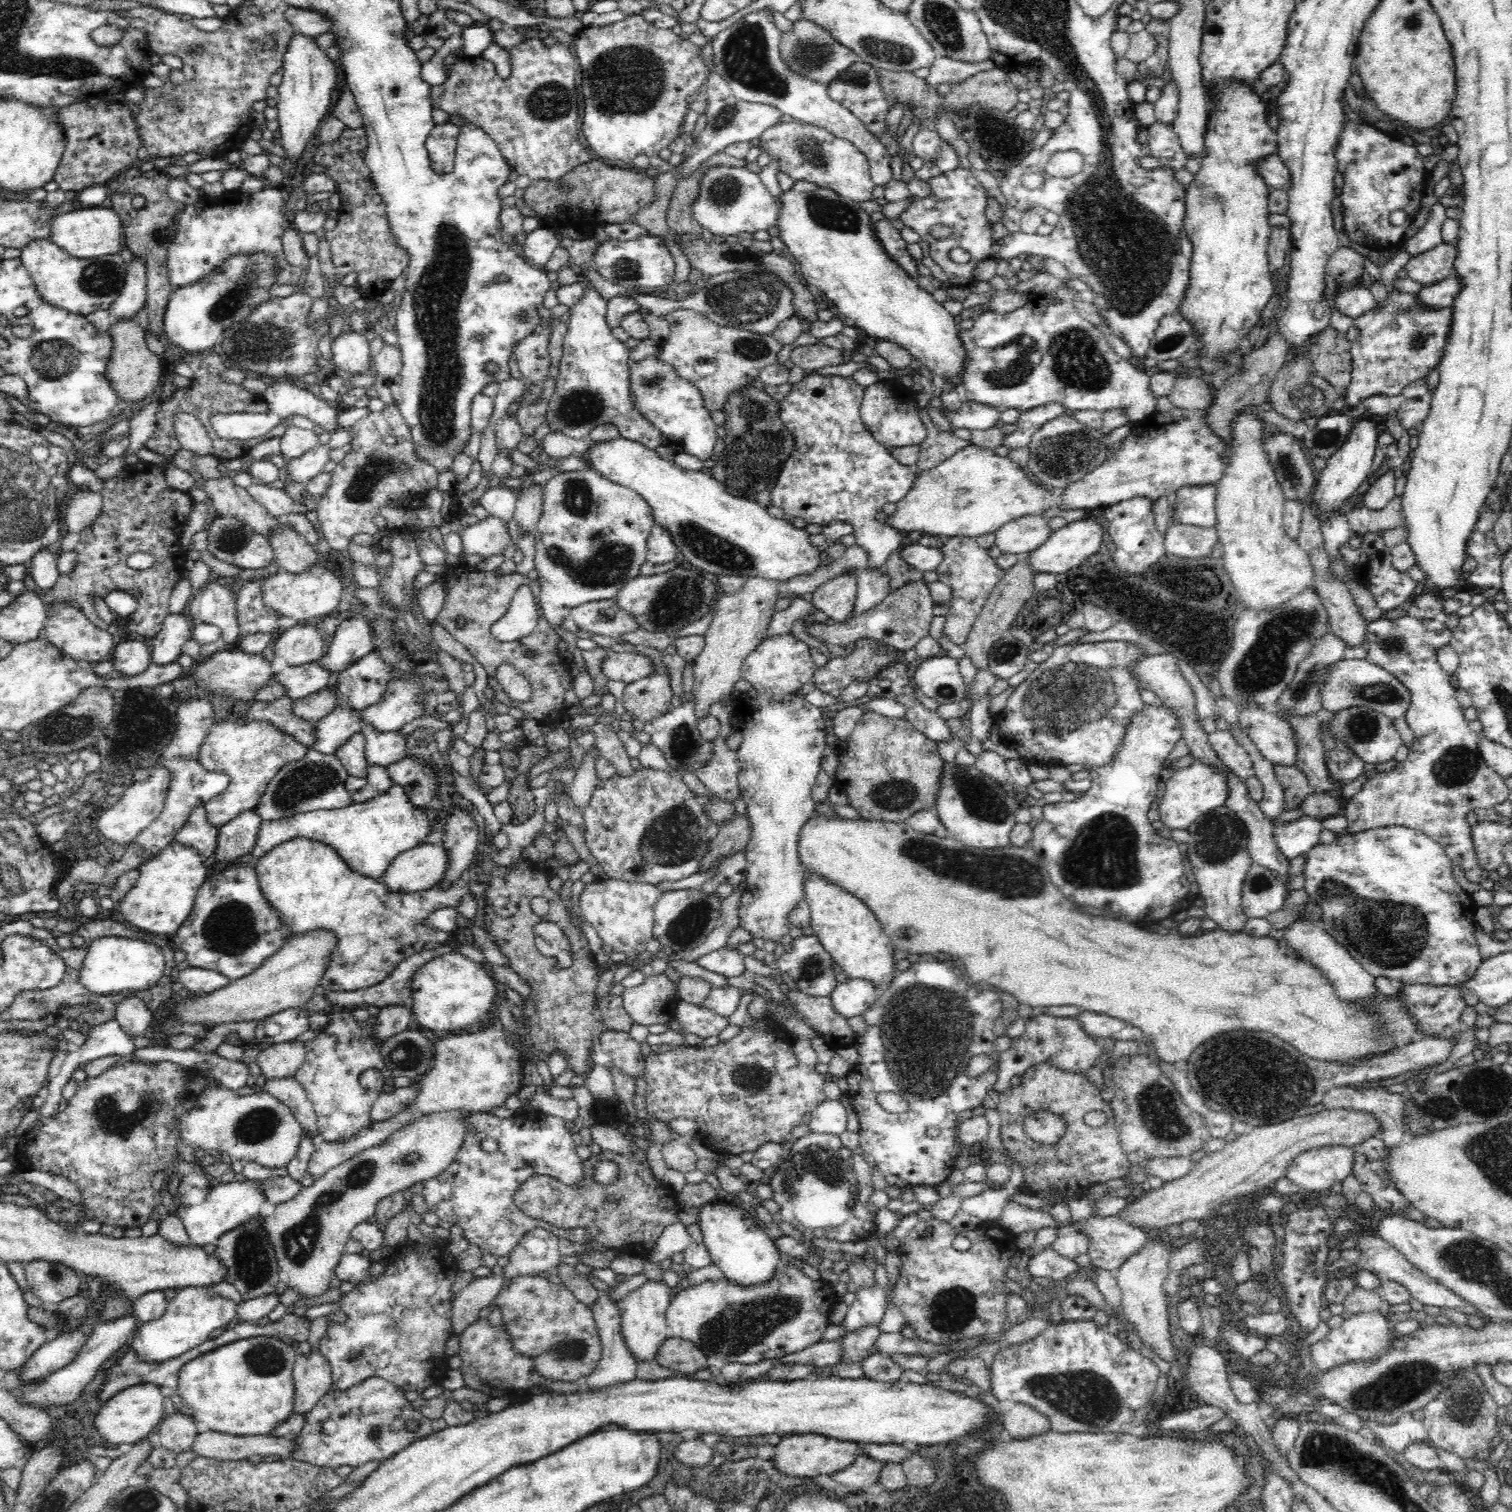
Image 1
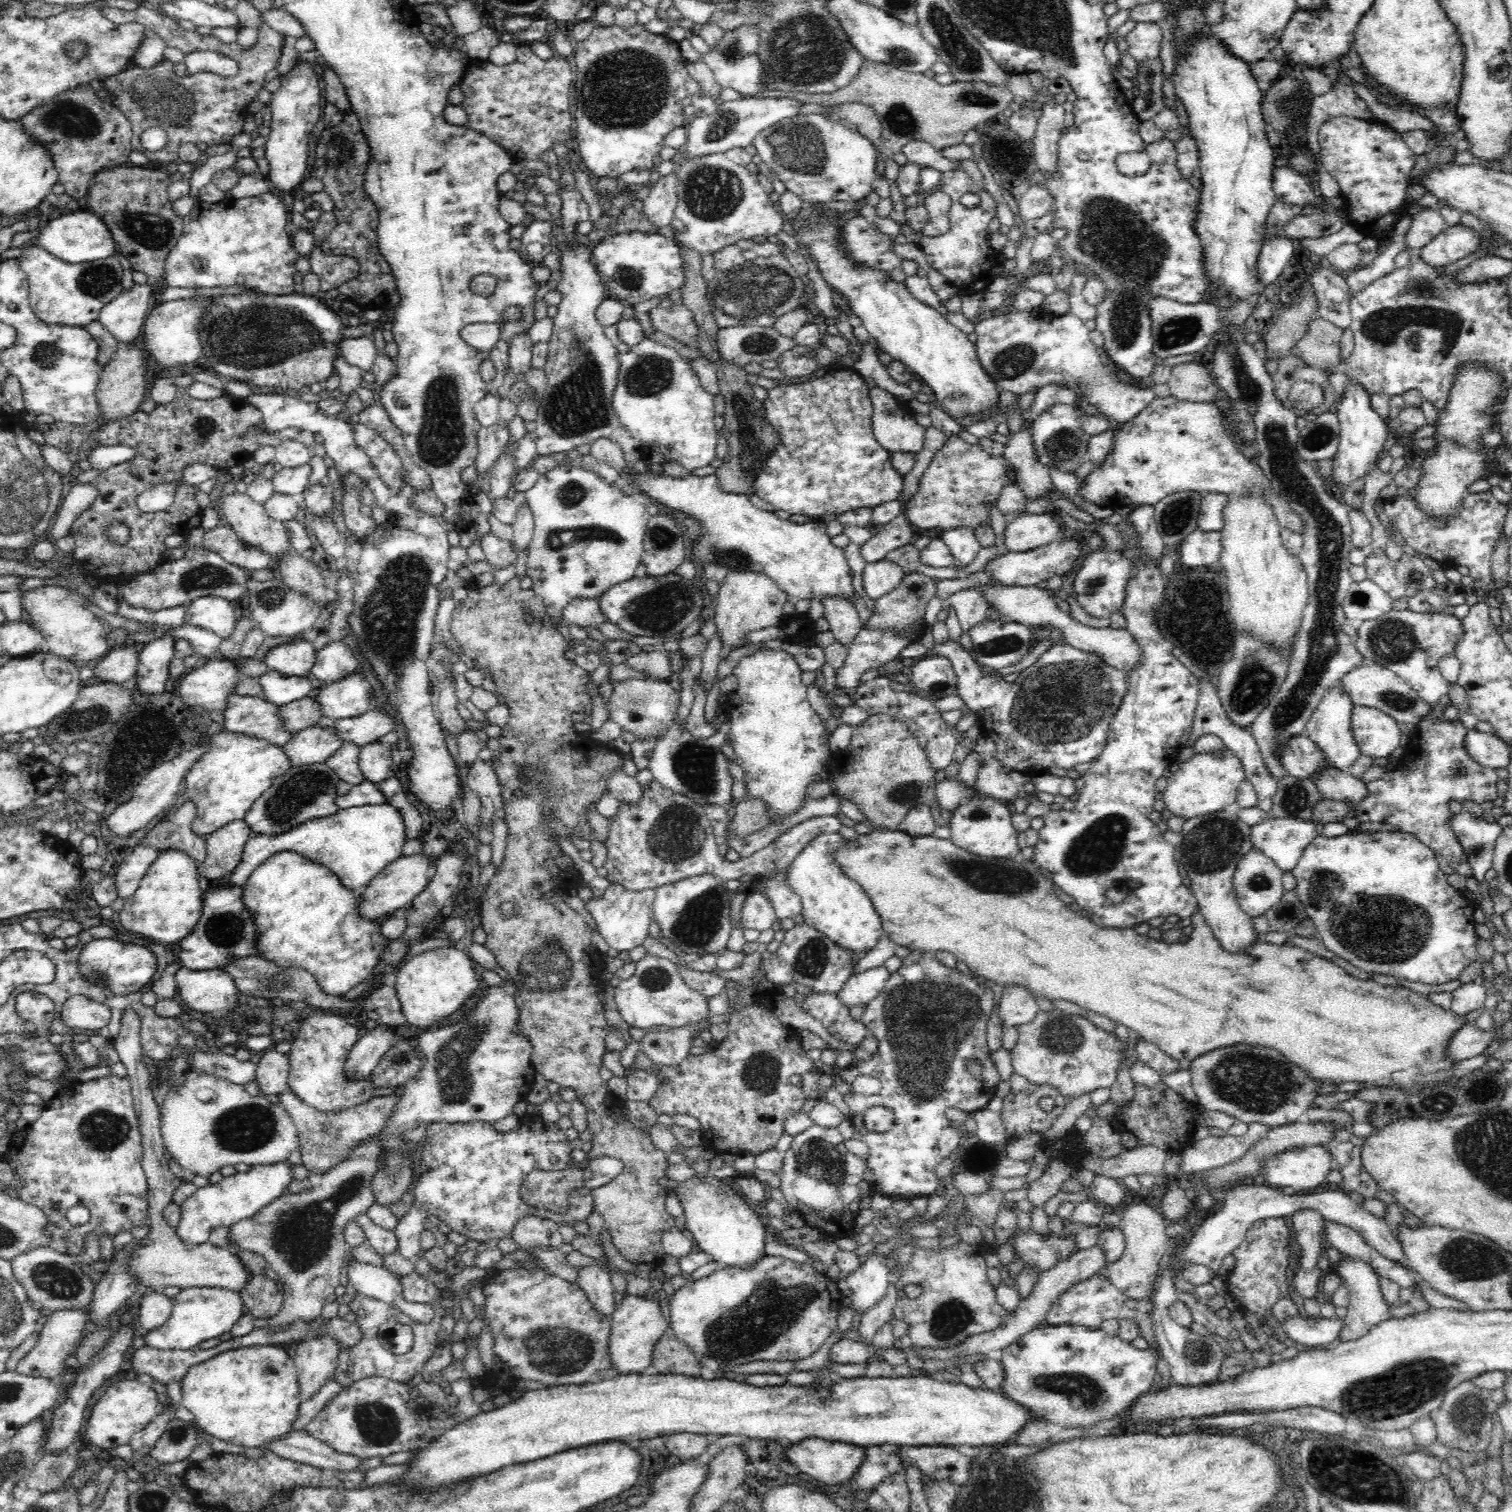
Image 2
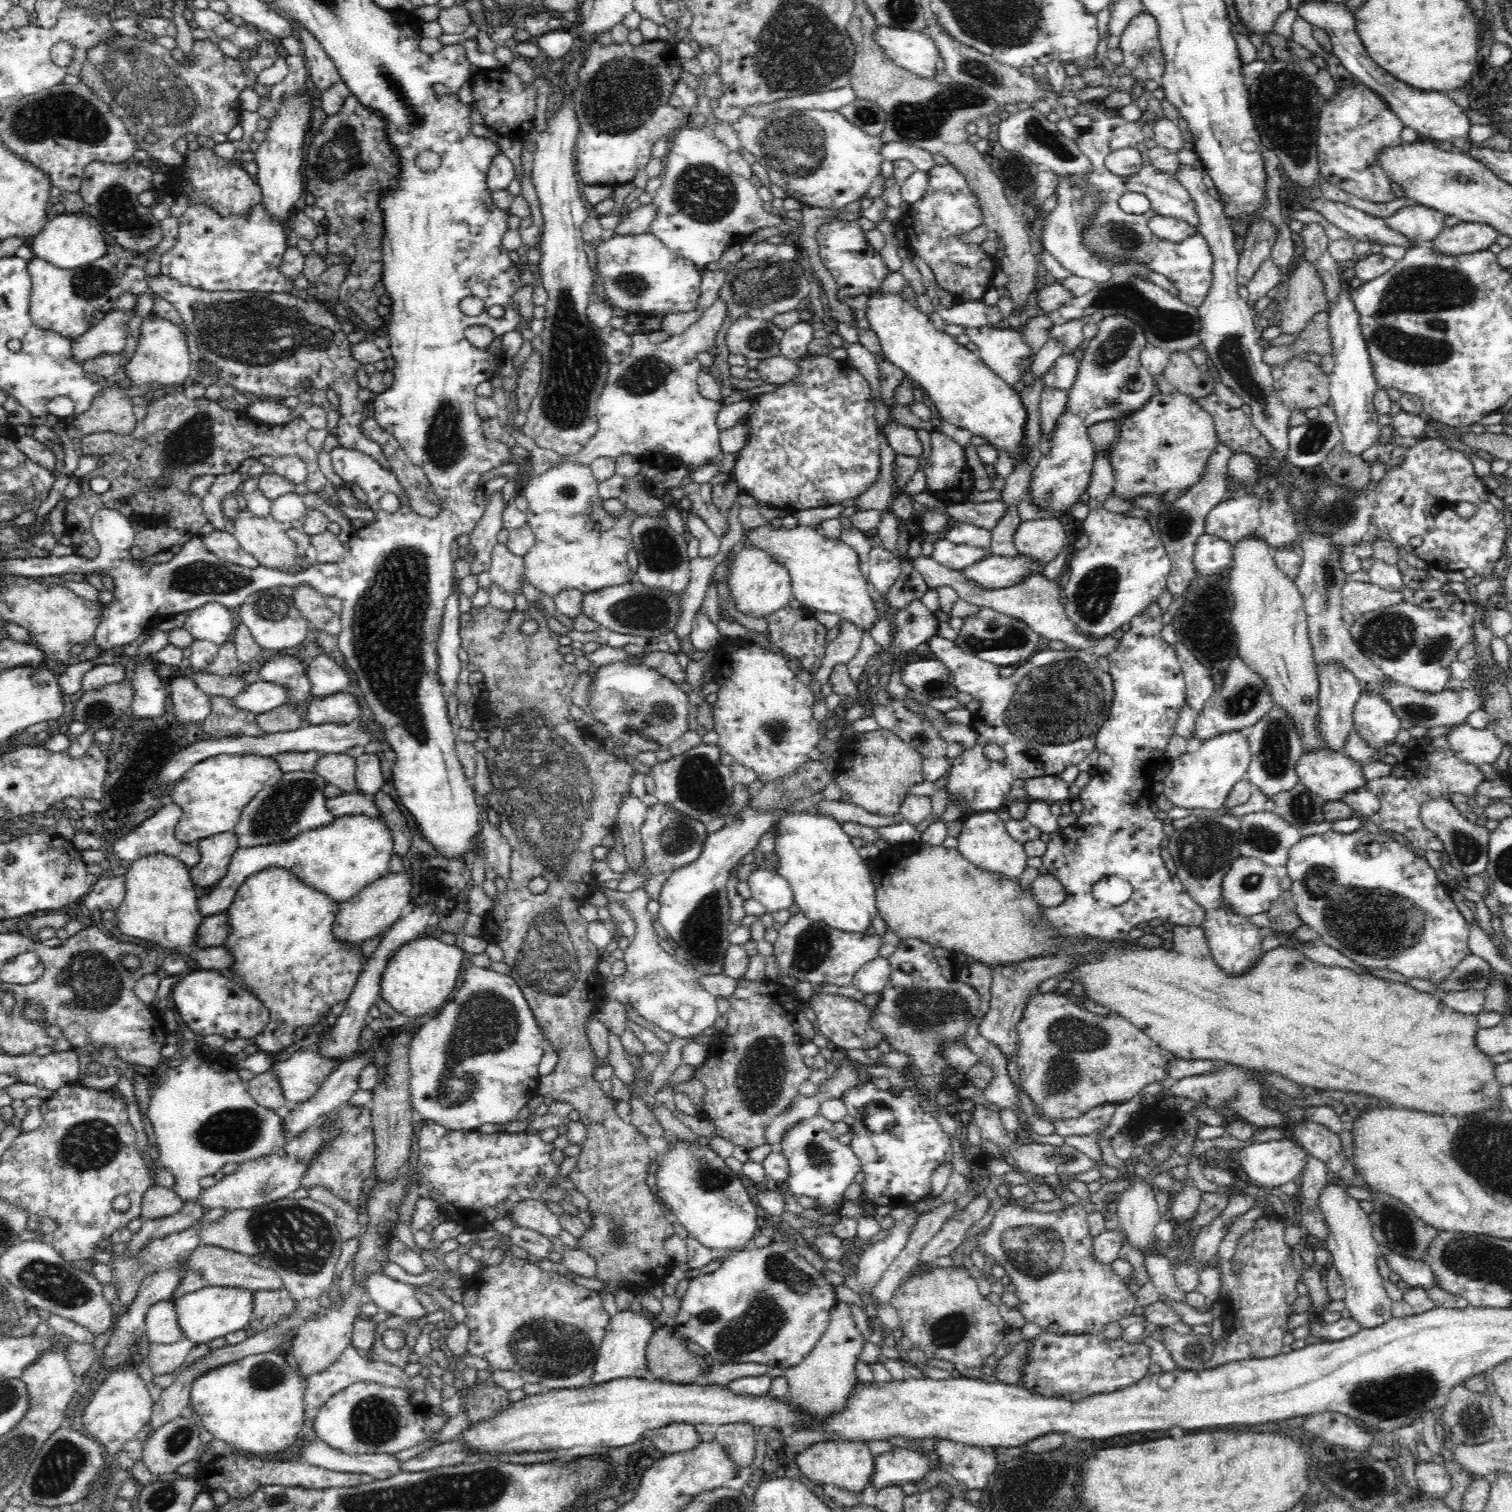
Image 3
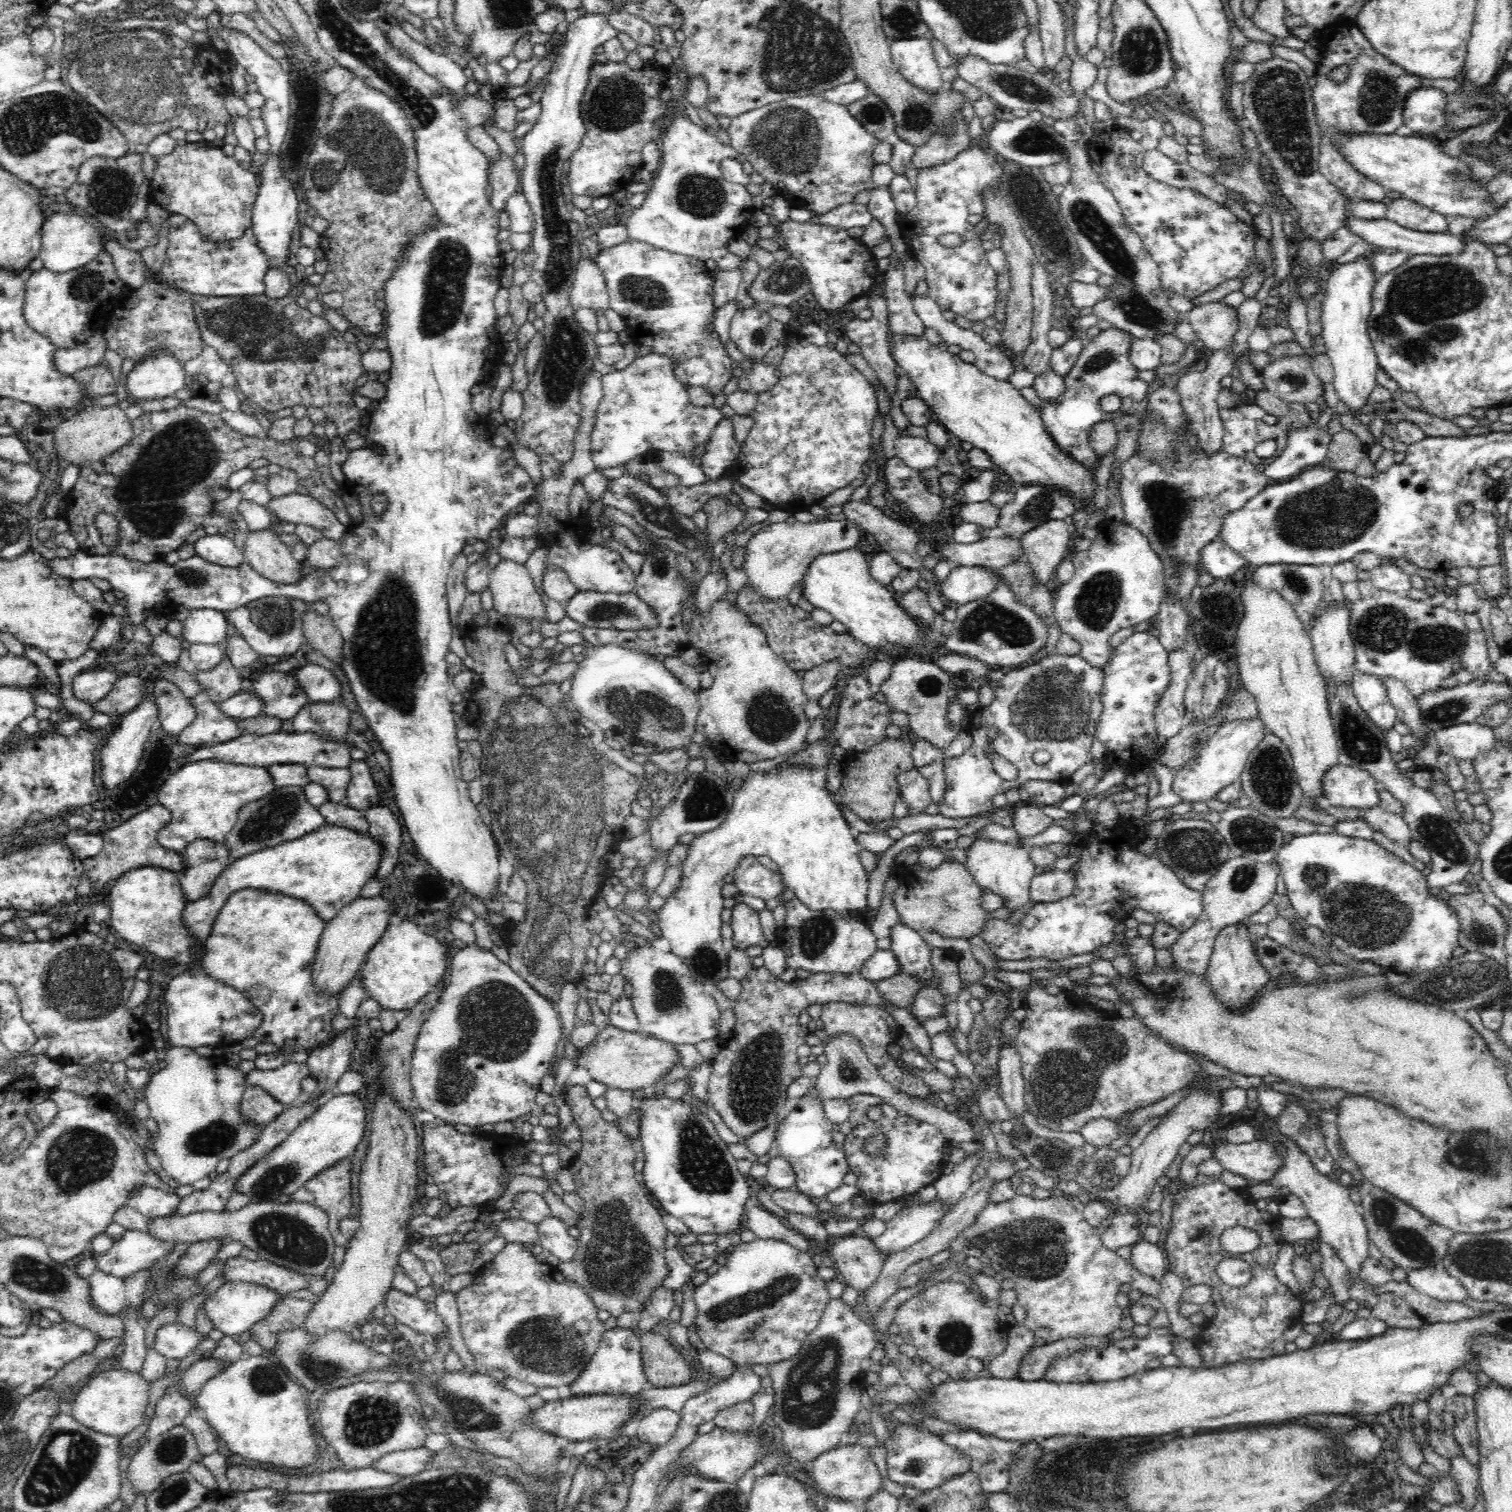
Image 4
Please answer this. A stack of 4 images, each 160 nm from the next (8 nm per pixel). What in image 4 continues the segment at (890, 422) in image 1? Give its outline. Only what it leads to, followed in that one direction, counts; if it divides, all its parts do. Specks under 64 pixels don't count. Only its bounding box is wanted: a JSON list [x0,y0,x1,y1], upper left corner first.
[894,433,941,473]

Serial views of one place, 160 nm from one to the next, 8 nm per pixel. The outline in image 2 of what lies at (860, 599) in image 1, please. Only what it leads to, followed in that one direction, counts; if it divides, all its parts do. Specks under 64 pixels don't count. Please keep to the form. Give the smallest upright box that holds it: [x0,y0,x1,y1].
[863,558,904,601]

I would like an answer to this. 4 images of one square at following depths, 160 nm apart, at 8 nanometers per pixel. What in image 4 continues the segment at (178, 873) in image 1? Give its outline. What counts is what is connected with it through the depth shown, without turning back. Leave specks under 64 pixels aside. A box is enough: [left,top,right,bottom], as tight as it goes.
[106,866,188,965]

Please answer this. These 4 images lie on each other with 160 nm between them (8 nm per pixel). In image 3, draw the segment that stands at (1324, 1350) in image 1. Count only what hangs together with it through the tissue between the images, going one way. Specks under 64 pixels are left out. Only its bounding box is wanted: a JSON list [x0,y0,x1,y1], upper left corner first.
[1318,1184,1395,1329]

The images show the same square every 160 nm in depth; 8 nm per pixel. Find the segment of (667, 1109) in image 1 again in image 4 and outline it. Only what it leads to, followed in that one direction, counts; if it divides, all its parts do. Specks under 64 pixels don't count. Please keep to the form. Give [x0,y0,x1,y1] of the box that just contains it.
[707,966,897,1138]

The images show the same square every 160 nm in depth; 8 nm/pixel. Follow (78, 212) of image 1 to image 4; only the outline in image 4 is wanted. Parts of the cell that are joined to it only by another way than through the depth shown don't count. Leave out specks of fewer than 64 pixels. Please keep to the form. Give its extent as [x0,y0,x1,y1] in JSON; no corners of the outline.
[37,213,102,273]

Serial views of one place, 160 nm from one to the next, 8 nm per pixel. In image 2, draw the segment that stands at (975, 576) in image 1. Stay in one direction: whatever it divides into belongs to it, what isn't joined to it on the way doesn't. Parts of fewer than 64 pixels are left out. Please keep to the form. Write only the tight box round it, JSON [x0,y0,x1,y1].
[941,526,983,567]

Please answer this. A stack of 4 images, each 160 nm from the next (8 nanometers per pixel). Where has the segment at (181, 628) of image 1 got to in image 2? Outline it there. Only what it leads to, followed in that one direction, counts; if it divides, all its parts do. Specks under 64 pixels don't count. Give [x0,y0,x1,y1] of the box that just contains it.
[136,633,177,694]

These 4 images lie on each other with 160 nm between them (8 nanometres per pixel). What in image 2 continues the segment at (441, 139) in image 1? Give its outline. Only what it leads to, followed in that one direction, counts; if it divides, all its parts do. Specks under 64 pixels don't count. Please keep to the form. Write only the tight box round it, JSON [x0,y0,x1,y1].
[460,44,574,161]

